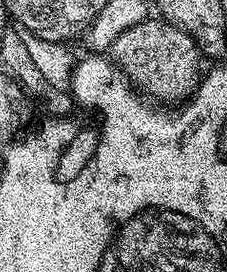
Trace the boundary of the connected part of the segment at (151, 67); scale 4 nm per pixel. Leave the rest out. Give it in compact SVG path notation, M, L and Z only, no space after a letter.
M147 18L131 26L131 30L123 30L115 38L111 59L138 93L169 106L188 100L203 75L203 55L196 41L179 26L162 18Z

